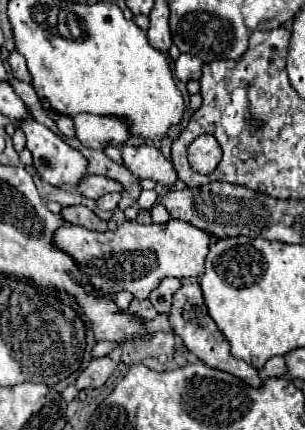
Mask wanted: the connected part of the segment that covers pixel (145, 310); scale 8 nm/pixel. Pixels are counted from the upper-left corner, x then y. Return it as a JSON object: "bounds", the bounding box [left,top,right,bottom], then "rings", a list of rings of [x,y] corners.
{"bounds":[129,299,157,323],"rings":[[[133,299],[133,301],[131,301],[131,305],[129,305],[129,313],[131,313],[131,315],[137,315],[143,323],[151,321],[153,317],[157,317],[157,311],[151,307],[149,299],[145,299],[145,301]]]}

